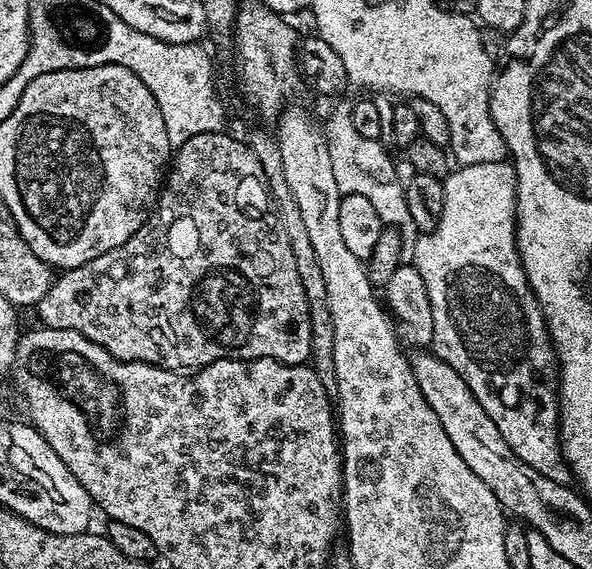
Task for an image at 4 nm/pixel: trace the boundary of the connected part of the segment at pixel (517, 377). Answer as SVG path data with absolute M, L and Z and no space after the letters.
M498 160L497 162L477 162L476 164L464 164L448 171L443 180L443 209L439 215L439 221L434 228L424 231L418 237L415 244L414 265L421 274L421 282L425 282L425 290L431 307L431 321L433 322L433 338L429 348L437 358L441 358L446 364L451 364L453 370L461 374L461 378L469 386L469 390L481 402L485 414L497 422L497 430L501 430L501 438L509 442L509 450L517 454L529 466L533 466L541 474L552 478L562 477L565 472L561 463L559 450L559 438L557 435L557 421L559 409L557 407L557 368L553 363L553 345L547 335L543 312L539 303L535 301L527 287L527 275L523 272L523 266L519 262L519 250L515 246L515 170L510 163Z

